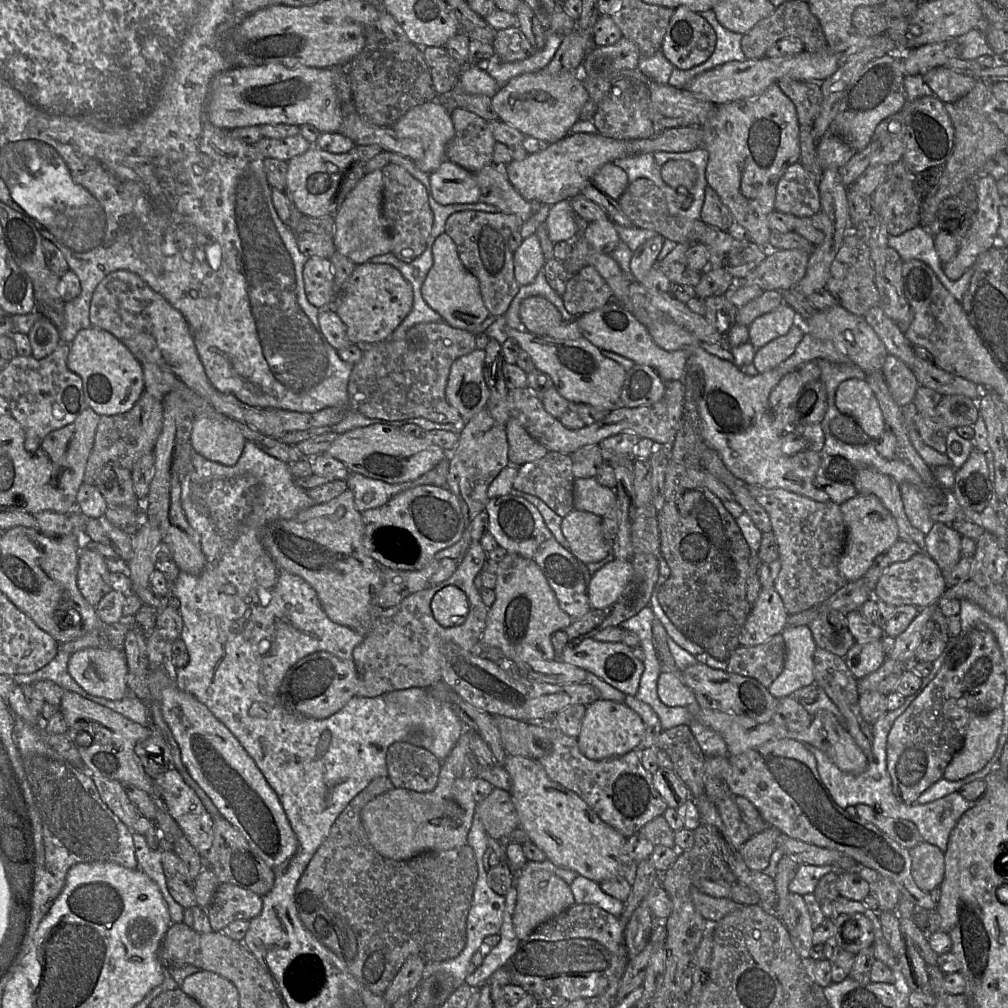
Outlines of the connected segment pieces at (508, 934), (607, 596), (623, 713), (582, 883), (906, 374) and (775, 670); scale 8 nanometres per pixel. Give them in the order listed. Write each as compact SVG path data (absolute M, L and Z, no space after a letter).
M512 886L505 895L505 908L503 912L503 921L499 931L499 943L490 949L484 956L483 963L476 970L467 975L465 982L471 987L481 988L484 982L498 969L506 967L509 958L515 952L520 940L517 938L512 916L517 901L516 886Z
M614 558L596 571L587 584L587 596L594 609L603 609L624 592L633 575L631 560Z
M598 699L586 706L577 742L580 752L588 759L603 760L622 756L639 749L646 727L642 718L624 703Z
M578 876L569 886L575 904L596 905L615 917L621 916L624 903L604 893L597 882Z
M888 354L883 373L894 401L902 408L912 404L920 385L912 370L898 357Z
M781 634L756 646L739 646L727 662L727 672L751 677L768 688L784 667L785 643Z

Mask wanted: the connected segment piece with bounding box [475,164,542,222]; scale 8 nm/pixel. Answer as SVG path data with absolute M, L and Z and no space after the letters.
M494 164L475 172L480 201L497 207L501 212L519 216L524 222L542 204L525 200L509 182L503 168Z

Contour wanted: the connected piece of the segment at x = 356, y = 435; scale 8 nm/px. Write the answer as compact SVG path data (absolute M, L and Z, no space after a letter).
M388 424L358 427L339 434L325 453L344 463L350 473L389 484L415 480L432 470L447 455L441 447L427 442L422 436L407 435L400 428Z

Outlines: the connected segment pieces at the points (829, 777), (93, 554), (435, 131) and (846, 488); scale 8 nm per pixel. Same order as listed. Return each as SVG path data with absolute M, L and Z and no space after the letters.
M959 637L951 638L947 641L947 645L942 652L942 654L933 661L933 668L930 674L922 678L922 684L919 690L908 696L905 697L904 704L897 708L896 710L888 711L884 716L879 718L873 725L872 725L872 732L873 732L873 742L872 742L872 756L868 758L868 766L866 770L859 774L859 775L852 775L850 773L844 772L820 749L816 748L815 746L804 743L806 748L814 755L816 763L817 763L817 771L821 780L823 781L824 785L830 792L831 796L835 800L835 802L843 809L846 810L847 807L853 806L855 807L858 804L863 804L862 802L869 801L888 801L886 799L886 792L890 792L893 795L892 783L890 789L890 781L889 781L889 773L887 769L887 739L888 734L891 730L891 727L894 721L908 708L908 706L912 703L912 701L923 691L923 689L934 679L938 671L940 670L942 664L944 663L947 655L949 652L954 648L954 646L958 643Z
M93 547L80 550L77 585L83 597L93 606L112 589L105 557Z
M438 101L415 106L392 126L399 137L419 139L424 148L421 159L413 161L425 173L432 173L446 160L446 148L455 130L450 110Z
M823 456L815 476L815 486L825 491L836 504L858 495L854 485L856 467L841 456Z

